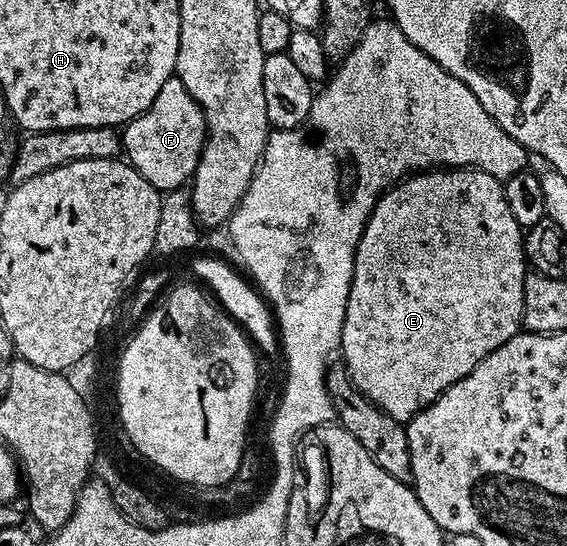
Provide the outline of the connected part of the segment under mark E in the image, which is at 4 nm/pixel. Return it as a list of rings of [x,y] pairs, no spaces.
[[[445,169],[439,171],[421,171],[415,175],[409,176],[407,179],[395,184],[387,193],[384,193],[378,199],[378,203],[374,207],[374,211],[370,215],[370,219],[366,223],[366,227],[362,231],[362,239],[356,248],[356,258],[354,259],[354,275],[350,283],[350,299],[346,303],[346,319],[342,327],[342,335],[340,336],[339,352],[344,353],[343,368],[348,370],[352,385],[358,387],[358,391],[362,391],[362,395],[366,395],[366,399],[370,399],[384,413],[389,413],[396,421],[409,422],[412,418],[417,417],[419,413],[427,409],[433,401],[437,401],[446,390],[454,383],[461,381],[466,375],[470,375],[470,371],[474,371],[474,367],[478,367],[478,363],[482,363],[482,359],[486,359],[486,355],[490,355],[498,347],[502,347],[502,343],[506,343],[515,333],[521,332],[524,316],[522,315],[522,291],[524,290],[524,275],[526,272],[526,262],[524,259],[524,233],[522,226],[516,222],[514,215],[510,211],[510,207],[506,203],[506,195],[502,182],[494,175],[486,175],[486,171],[478,171],[477,169]]]

